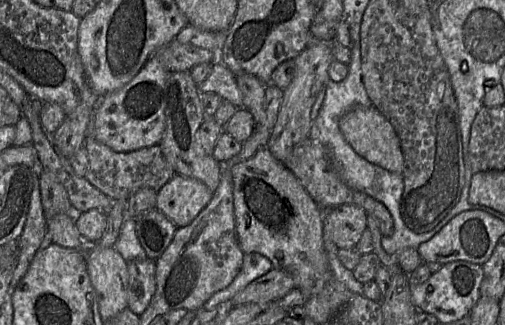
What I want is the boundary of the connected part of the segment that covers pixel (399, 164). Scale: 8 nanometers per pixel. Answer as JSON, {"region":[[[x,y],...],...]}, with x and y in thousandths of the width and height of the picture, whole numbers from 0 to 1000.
{"region":[[[739,323],[705,326],[691,338],[673,363],[671,394],[685,437],[711,480],[770,529],[798,538],[800,486],[792,428],[774,378]]]}

